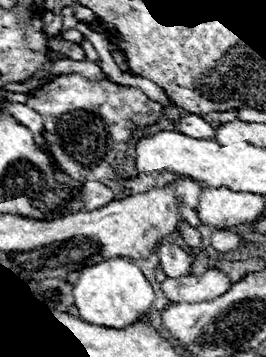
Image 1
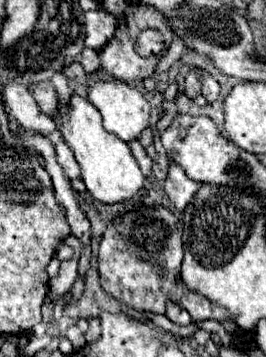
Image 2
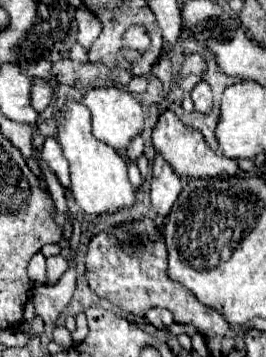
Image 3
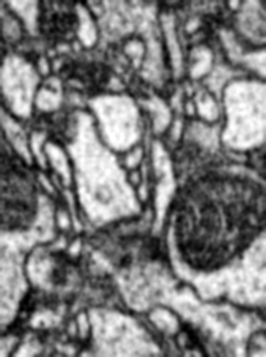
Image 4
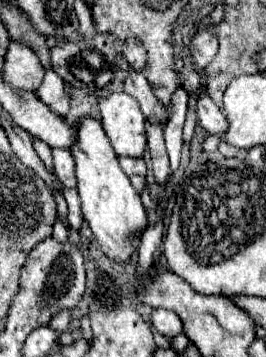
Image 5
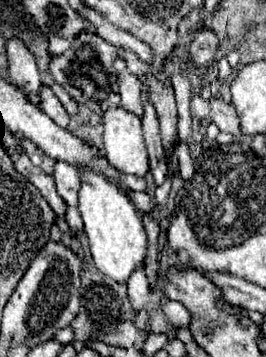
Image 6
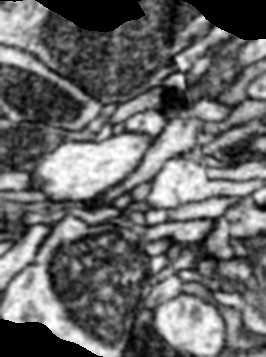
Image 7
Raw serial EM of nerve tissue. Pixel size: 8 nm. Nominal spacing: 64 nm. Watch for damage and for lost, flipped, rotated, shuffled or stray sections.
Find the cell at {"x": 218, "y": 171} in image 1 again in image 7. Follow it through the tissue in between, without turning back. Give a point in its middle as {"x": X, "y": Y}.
{"x": 78, "y": 171}

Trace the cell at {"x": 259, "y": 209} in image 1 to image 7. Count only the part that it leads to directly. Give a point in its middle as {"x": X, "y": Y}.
{"x": 182, "y": 182}

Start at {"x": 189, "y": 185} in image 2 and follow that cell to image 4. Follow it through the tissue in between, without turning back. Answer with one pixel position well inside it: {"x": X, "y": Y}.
{"x": 164, "y": 176}

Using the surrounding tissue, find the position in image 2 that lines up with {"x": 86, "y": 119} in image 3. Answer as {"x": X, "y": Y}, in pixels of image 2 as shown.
{"x": 99, "y": 122}

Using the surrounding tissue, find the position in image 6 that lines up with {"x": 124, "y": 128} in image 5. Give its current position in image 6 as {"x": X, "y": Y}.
{"x": 120, "y": 139}

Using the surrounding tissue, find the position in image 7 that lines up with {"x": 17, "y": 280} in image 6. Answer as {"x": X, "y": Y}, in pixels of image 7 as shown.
{"x": 58, "y": 66}

